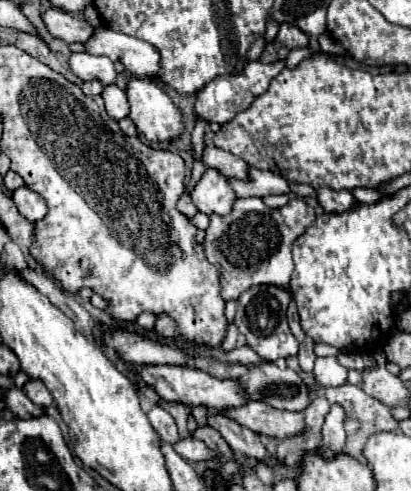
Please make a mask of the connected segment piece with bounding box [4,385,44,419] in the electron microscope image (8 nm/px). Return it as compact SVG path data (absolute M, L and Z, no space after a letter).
M10 387L4 391L4 403L6 403L6 409L12 411L16 417L22 417L22 419L28 419L28 417L38 417L44 413L44 409L36 407L24 393L22 389L18 387Z

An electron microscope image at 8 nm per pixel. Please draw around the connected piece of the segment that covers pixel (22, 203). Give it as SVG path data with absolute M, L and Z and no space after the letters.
M28 187L16 189L12 193L12 199L18 205L18 211L30 221L40 221L46 215L46 201L42 201L42 195L34 193Z

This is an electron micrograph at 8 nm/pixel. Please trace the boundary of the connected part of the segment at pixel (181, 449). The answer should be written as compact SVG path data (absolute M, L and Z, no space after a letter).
M184 437L178 443L174 443L172 447L186 461L204 461L204 459L212 457L212 451L202 441L198 441L196 437Z

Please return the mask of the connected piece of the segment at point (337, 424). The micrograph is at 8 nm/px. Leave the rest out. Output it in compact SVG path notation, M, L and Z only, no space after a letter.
M332 405L322 427L322 441L318 445L318 453L322 453L322 457L334 457L334 453L344 451L344 441L344 409L340 405Z

